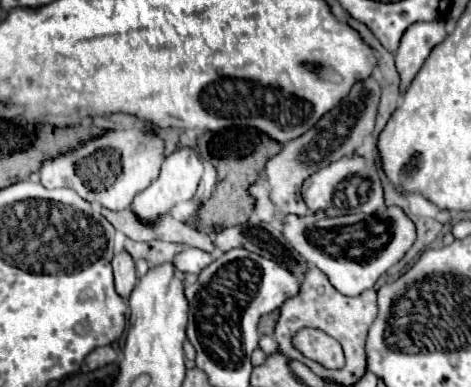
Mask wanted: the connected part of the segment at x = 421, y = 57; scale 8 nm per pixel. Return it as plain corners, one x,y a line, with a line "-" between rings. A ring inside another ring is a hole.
443,20
417,22
415,26
411,26
411,30
407,30
407,34
403,34
403,42
399,44
399,50
395,54
395,66
397,66
399,78
401,78
401,86
399,86
401,92
411,84
415,74
427,60
429,52
439,42
443,42
445,36
447,36
447,32
445,32

